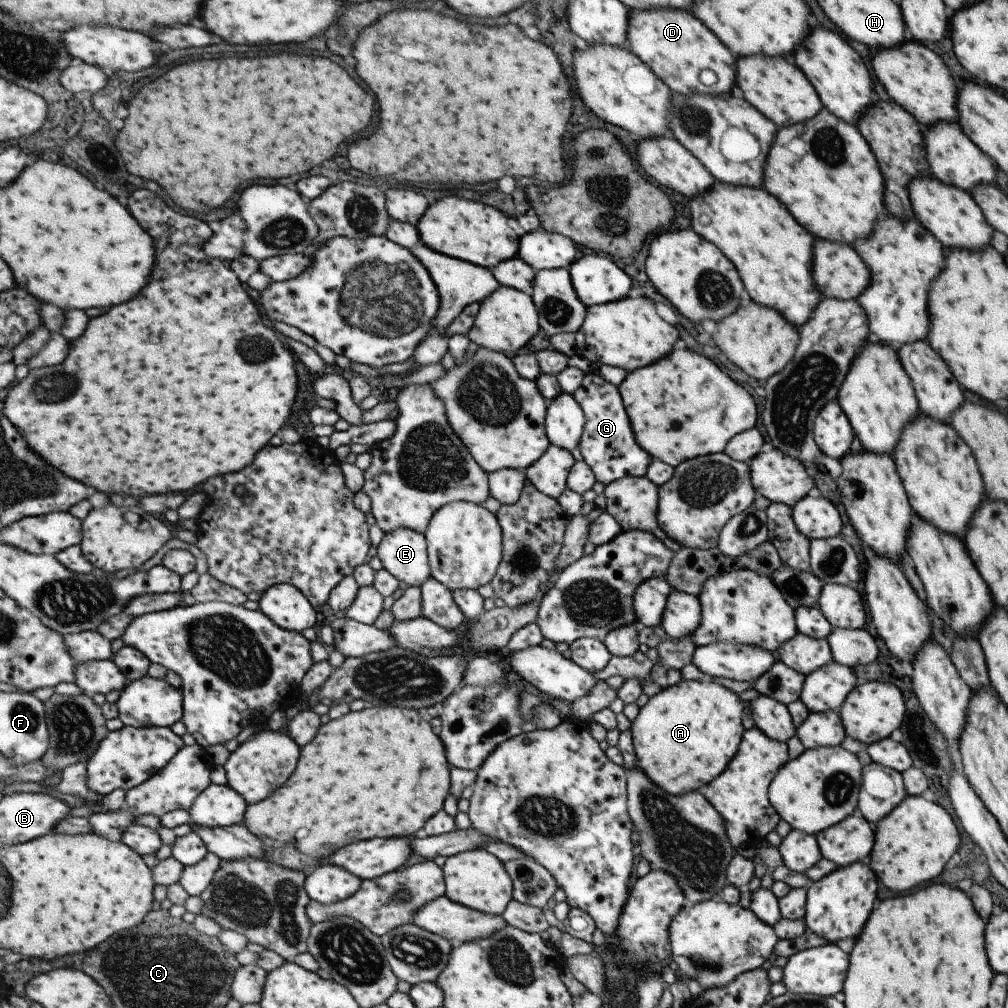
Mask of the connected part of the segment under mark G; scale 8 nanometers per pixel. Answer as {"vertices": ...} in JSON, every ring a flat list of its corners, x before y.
{"vertices":[[594,372,585,373,579,386,573,392,573,398,583,411,585,422,583,432,576,444,583,462,591,469,594,480,604,486,624,476,642,477,651,462,652,457,647,454,636,442,630,427,629,417,623,408,623,403,616,386,605,382,601,376]]}

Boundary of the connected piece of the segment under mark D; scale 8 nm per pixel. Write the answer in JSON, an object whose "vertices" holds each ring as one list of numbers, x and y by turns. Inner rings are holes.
{"vertices":[[652,8,629,10,623,47,631,51,661,79,670,92,689,96,691,93,722,95,734,86,735,58,731,52,687,10],[707,69,715,73,716,82,711,86,697,80,697,70]]}

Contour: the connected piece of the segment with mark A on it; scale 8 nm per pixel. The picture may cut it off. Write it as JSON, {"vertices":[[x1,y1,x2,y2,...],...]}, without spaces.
{"vertices":[[683,681,675,686,650,695,647,702,638,708,638,715,630,722,630,735,635,753,635,766,668,795,685,795,697,791,710,780,719,776,733,758,739,746,742,732,742,714,745,706,735,692,709,681]]}

